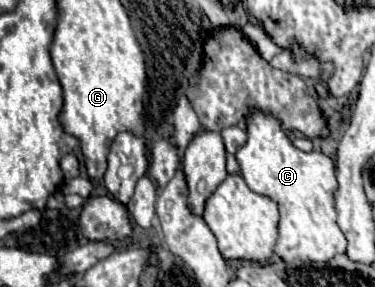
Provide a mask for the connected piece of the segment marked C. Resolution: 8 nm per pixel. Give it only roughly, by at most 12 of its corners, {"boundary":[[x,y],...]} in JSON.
{"boundary":[[263,111],[235,157],[279,207],[275,255],[331,261],[347,241],[335,163]]}

